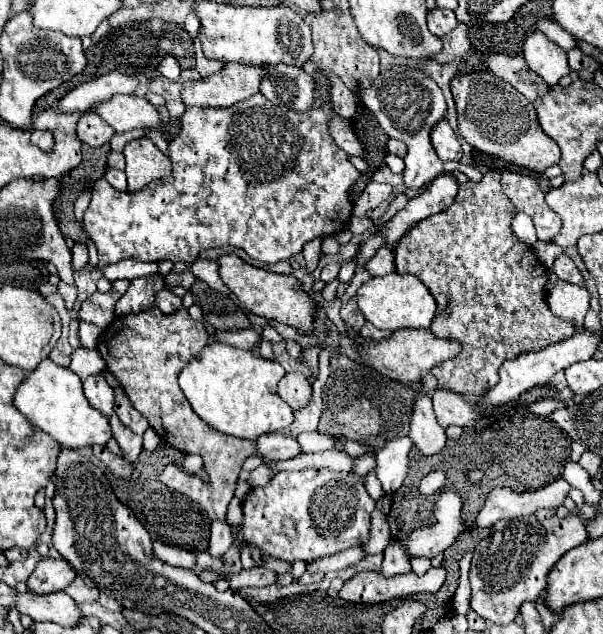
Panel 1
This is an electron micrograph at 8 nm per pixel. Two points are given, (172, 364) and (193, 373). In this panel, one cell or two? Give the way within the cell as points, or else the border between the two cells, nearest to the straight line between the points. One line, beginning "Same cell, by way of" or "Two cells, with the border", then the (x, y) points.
Two cells, with the border (212, 340), (194, 359), (189, 361), (188, 365), (185, 365), (178, 378), (181, 391), (191, 402), (193, 411), (207, 425), (210, 425)

